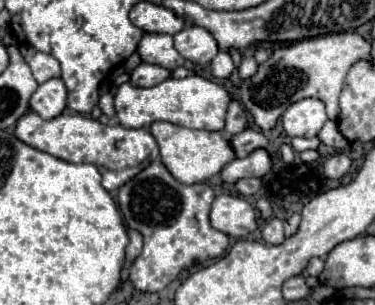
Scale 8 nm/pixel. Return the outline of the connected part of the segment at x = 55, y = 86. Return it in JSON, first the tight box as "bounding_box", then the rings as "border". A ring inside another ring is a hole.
{"bounding_box":[30,78,66,120],"border":[[[52,78],[36,88],[30,98],[30,108],[44,120],[56,118],[66,108],[66,86],[60,78]]]}

